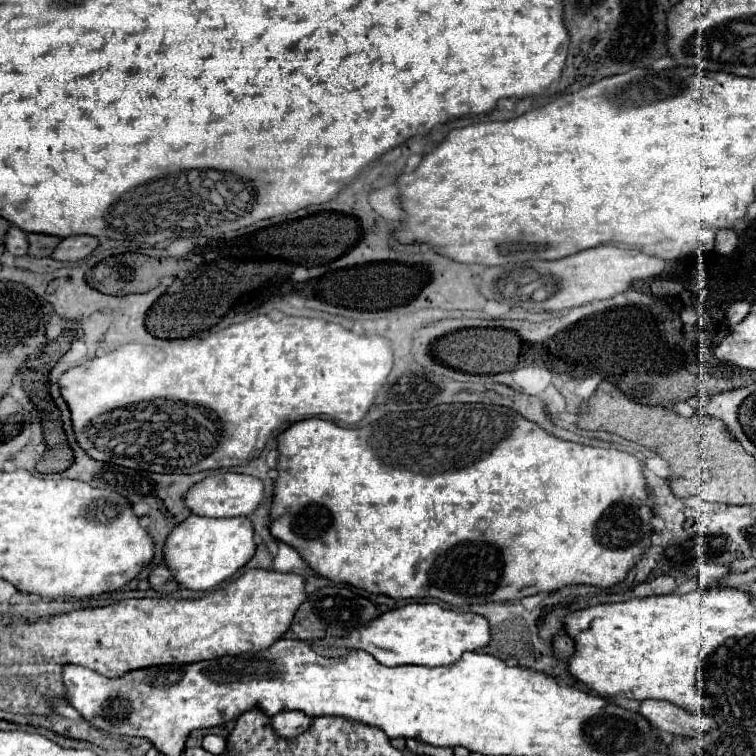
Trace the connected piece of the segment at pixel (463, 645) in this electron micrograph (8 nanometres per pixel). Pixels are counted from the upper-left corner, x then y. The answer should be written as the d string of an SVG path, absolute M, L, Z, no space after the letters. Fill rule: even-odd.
M405 604L377 616L369 622L369 626L353 630L353 634L347 634L345 638L323 636L309 640L309 644L313 644L313 648L325 658L341 658L349 654L349 650L363 650L369 652L379 664L393 668L399 664L447 666L461 658L463 652L485 648L489 638L489 622L479 614L445 610L437 604Z

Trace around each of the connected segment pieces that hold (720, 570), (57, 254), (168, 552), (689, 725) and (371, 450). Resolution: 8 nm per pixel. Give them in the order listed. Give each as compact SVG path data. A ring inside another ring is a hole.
M703 564L701 572L699 572L695 578L697 578L697 582L699 582L701 588L709 588L709 586L715 586L715 582L717 582L721 576L725 576L725 574L729 574L729 568L727 568L727 566Z
M71 236L57 244L51 258L61 260L61 262L77 262L89 256L97 248L97 244L99 240L93 236Z
M191 514L177 524L165 540L163 558L177 584L187 590L211 590L219 582L231 578L255 554L253 526L249 518L203 518Z
M661 700L641 702L639 714L645 716L655 728L677 736L697 736L697 730L705 734L717 726L717 722L707 714L693 714Z
M441 404L415 412L395 412L363 428L343 428L329 420L309 418L301 420L277 436L277 480L273 488L273 502L269 510L269 530L273 538L293 546L301 558L319 576L351 584L355 588L385 594L395 600L405 598L437 598L453 606L463 604L485 604L485 602L507 602L521 600L539 592L555 592L563 586L591 584L591 586L613 586L621 582L627 572L635 566L637 558L651 546L651 518L653 512L647 504L647 484L641 470L641 462L627 452L615 448L591 448L575 442L553 438L537 424L525 420L517 412L503 406L487 404ZM309 498L313 506L325 506L325 526L317 530L317 538L309 542Z

